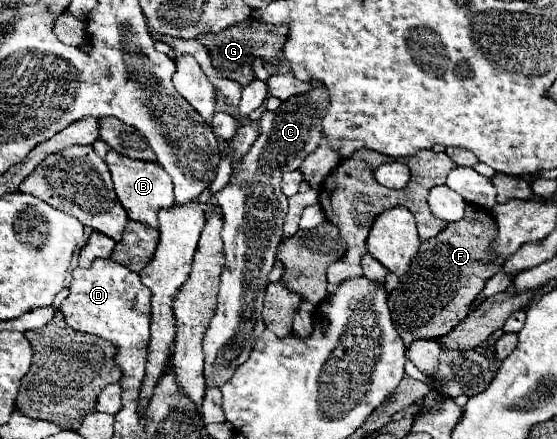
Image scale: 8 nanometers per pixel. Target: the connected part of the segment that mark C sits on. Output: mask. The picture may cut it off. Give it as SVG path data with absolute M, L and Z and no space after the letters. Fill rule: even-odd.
M314 83L314 89L306 95L298 95L294 99L288 99L280 105L278 111L266 111L260 117L260 129L262 135L254 141L248 155L242 159L242 169L232 175L230 183L214 195L216 203L222 209L222 241L224 241L224 253L226 253L226 267L222 273L220 283L220 295L218 295L218 307L216 313L206 327L204 333L204 379L206 387L222 387L232 379L236 367L240 367L256 339L262 335L266 325L262 323L262 303L264 303L264 291L268 287L268 273L272 271L276 249L282 241L282 223L288 213L288 199L280 191L280 181L286 171L294 171L300 167L300 163L320 145L322 139L322 127L320 119L324 117L324 109L328 105L328 97L324 95L324 87L320 83Z

